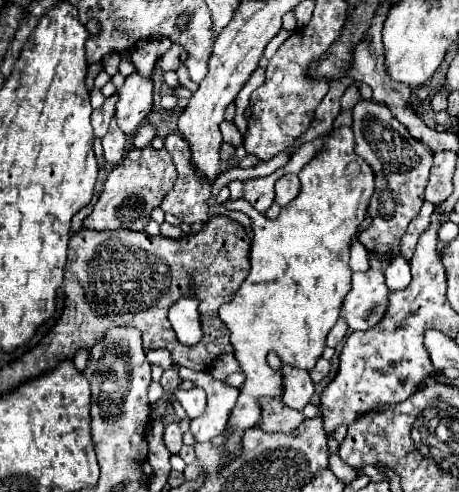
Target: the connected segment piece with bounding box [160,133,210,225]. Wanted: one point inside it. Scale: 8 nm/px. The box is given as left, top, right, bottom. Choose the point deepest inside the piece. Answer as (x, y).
(188, 200)

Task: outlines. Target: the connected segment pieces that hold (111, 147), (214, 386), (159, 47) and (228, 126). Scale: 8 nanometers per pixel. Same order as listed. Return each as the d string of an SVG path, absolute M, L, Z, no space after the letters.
M112 119L112 125L110 125L110 131L108 135L102 139L102 147L104 147L104 159L108 161L108 165L116 165L124 153L126 153L126 133L118 127L116 119Z
M182 367L180 377L192 379L196 383L196 387L202 387L208 393L206 411L200 417L192 419L192 423L190 423L192 435L196 437L196 441L214 439L228 427L228 419L230 419L230 413L236 405L240 391L236 387L230 387L230 385L214 379L208 371L198 373L198 371Z
M152 37L148 41L142 41L140 45L130 49L130 57L132 63L136 65L136 71L142 77L148 77L148 73L152 73L156 61L170 49L172 41L168 41L168 37Z
M224 121L220 125L220 131L222 131L222 137L226 143L230 143L232 147L240 147L242 145L242 133L238 131L238 127L232 123L232 121Z

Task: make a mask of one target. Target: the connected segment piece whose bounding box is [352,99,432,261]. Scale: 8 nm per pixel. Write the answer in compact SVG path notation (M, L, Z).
M360 99L354 109L354 135L356 135L356 153L372 167L374 171L374 195L368 207L372 223L360 233L360 243L370 251L378 253L386 261L400 255L400 239L406 233L408 223L418 215L424 205L424 189L428 185L432 151L424 149L420 141L408 135L406 125L400 125L392 111L386 105Z

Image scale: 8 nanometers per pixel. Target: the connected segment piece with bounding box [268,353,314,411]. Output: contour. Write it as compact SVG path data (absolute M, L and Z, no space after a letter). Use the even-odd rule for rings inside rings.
M276 353L268 355L268 365L272 369L278 369L278 373L282 375L282 399L288 407L302 411L304 405L308 405L310 397L314 395L314 385L310 381L308 371L304 369L296 369L292 365L284 365L280 361L280 357L276 357Z

